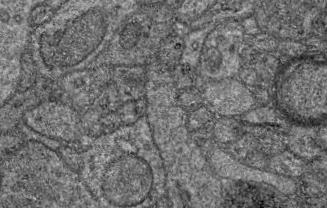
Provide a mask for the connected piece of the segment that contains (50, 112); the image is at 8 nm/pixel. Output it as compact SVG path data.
M54 99L39 102L27 110L23 121L34 131L58 139L62 143L72 143L83 132L80 124L80 111L71 104Z

